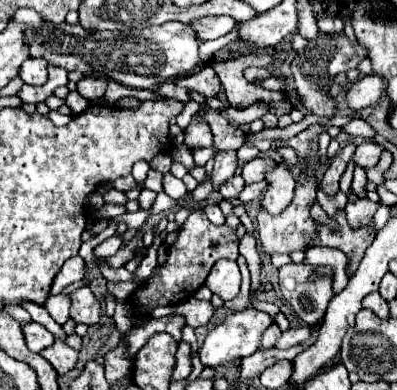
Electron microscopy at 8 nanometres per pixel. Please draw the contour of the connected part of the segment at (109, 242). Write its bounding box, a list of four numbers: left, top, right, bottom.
[94,235,122,259]

